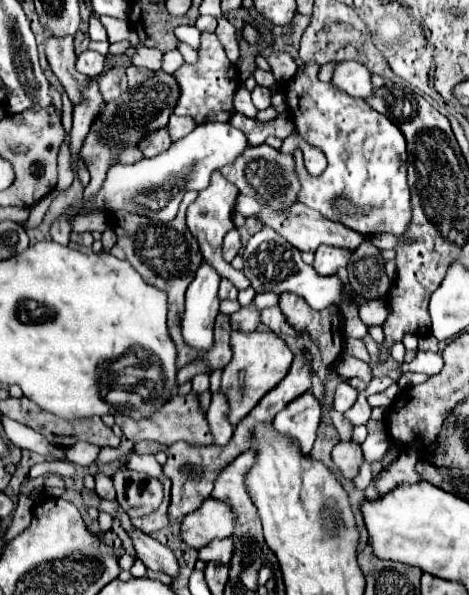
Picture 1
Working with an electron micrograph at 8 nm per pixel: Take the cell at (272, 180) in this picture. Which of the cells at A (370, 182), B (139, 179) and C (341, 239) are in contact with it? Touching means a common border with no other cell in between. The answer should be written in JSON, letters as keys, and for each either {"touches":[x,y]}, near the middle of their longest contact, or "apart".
{"A":{"touches":[297,176]},"B":{"touches":[234,160]},"C":{"touches":[278,210]}}

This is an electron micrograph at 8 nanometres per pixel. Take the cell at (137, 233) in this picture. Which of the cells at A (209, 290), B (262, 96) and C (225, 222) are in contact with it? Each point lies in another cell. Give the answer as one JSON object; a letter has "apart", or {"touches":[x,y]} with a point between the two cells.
{"A":{"touches":[183,313]},"B":"apart","C":{"touches":[189,229]}}

